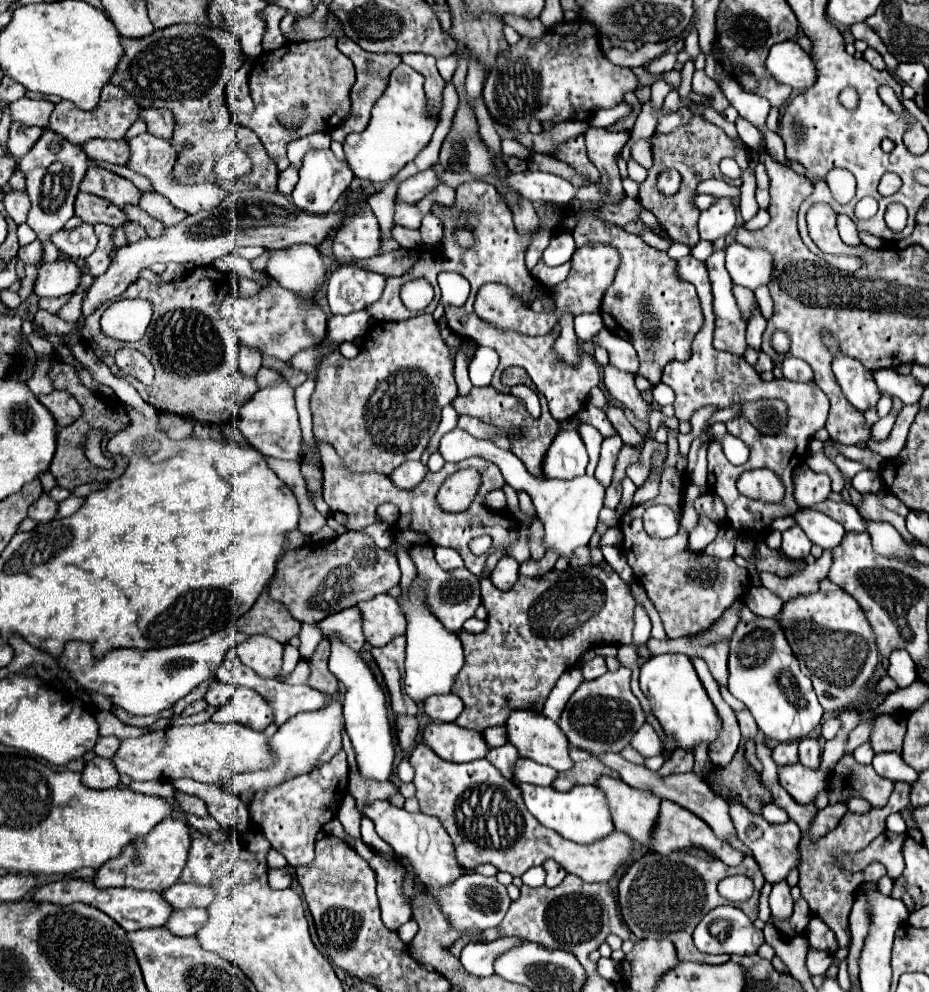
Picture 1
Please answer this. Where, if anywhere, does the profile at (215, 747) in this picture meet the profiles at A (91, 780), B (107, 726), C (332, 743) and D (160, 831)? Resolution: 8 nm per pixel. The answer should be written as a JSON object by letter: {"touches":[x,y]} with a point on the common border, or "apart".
{"A":{"touches":[114,766]},"B":{"touches":[134,737]},"C":{"touches":[251,771]},"D":"apart"}

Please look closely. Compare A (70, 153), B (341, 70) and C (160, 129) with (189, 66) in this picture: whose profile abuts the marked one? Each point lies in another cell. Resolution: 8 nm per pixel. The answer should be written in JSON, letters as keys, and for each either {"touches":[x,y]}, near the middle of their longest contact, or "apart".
{"A":"apart","B":{"touches":[265,150]},"C":{"touches":[171,113]}}

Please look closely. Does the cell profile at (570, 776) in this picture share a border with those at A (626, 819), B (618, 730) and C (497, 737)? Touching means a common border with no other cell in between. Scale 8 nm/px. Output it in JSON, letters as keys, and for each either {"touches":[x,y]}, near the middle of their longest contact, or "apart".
{"A":{"touches":[607,775]},"B":{"touches":[581,748]},"C":"apart"}

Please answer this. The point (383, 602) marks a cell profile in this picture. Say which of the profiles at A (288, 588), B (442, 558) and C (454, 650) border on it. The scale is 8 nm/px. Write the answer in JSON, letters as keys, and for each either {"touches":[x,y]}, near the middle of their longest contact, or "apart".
{"A":{"touches":[370,597]},"B":"apart","C":{"touches":[406,623]}}

